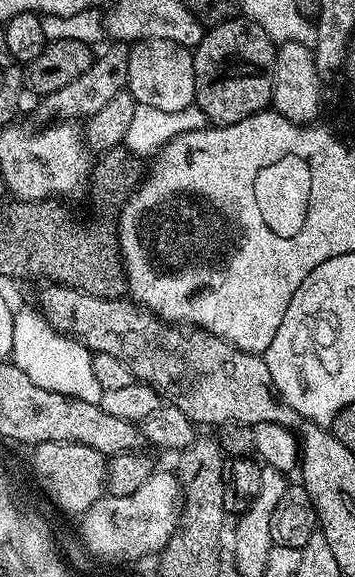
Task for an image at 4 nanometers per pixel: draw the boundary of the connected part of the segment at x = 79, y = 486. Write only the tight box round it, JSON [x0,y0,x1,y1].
[31,443,108,515]

